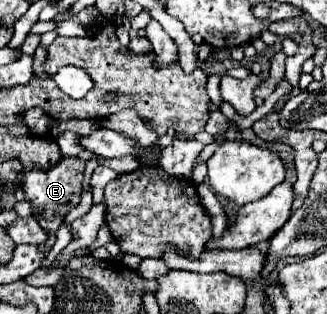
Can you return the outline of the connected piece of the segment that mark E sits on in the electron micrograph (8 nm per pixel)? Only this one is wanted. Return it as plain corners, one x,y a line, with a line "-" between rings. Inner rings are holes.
63,158
55,168
51,170
31,170
25,174
25,182
23,182
23,194
25,198
33,204
31,206
31,214
37,218
39,226
49,234
55,236
63,218
67,216
67,212
79,204
81,200
81,184
83,184
83,170
85,170
85,162
75,160
75,158

